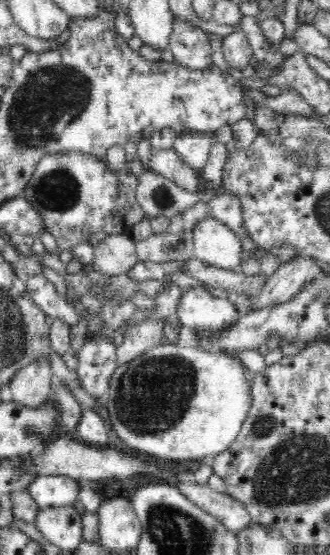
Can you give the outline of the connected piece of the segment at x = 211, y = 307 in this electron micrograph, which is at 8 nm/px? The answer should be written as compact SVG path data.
M201 285L184 293L176 317L182 326L197 331L222 331L234 326L240 314L232 298L214 297Z

